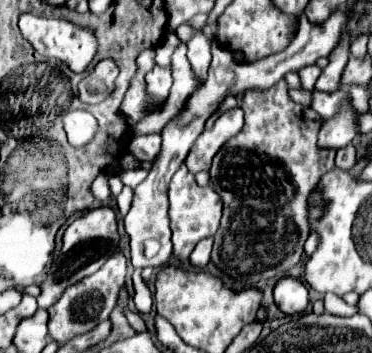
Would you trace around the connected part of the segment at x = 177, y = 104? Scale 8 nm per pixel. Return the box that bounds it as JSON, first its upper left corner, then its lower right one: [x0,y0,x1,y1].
[153,42,197,132]

